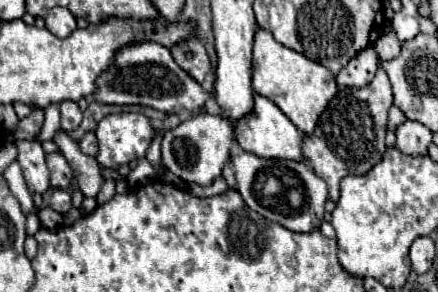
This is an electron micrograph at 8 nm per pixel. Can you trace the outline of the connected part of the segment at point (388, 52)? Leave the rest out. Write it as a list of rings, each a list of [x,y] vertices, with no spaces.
[[[391,30],[389,34],[385,34],[385,38],[379,38],[373,48],[381,60],[389,60],[399,54],[399,46],[401,44],[397,40],[397,34],[395,34],[395,30]]]

